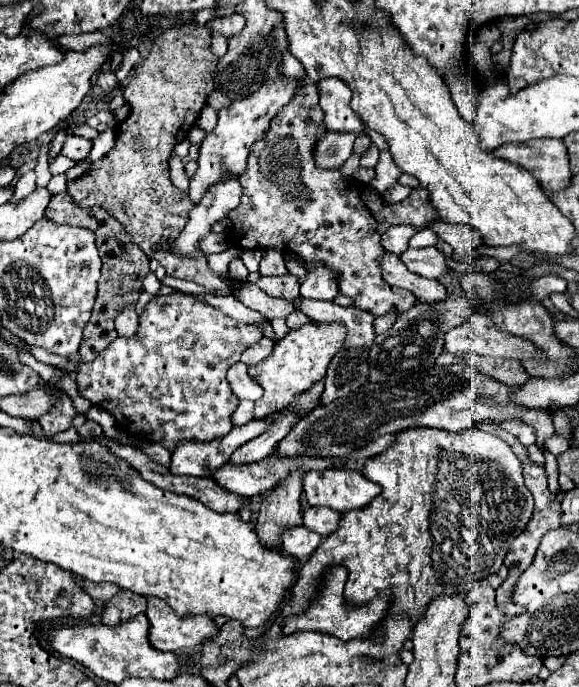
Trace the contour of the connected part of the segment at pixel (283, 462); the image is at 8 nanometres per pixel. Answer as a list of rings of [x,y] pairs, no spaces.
[[[271,454],[271,456],[267,456],[267,458],[259,460],[259,462],[243,464],[243,466],[227,462],[227,464],[223,464],[221,468],[217,468],[217,470],[211,474],[211,478],[215,480],[217,486],[225,488],[227,492],[233,492],[233,494],[237,494],[237,496],[249,498],[249,496],[255,496],[255,494],[273,490],[283,478],[289,476],[291,470],[299,470],[299,468],[301,468],[301,470],[309,472],[309,470],[325,470],[325,468],[331,468],[331,466],[335,466],[335,462],[329,460],[329,458],[327,458],[327,460],[323,460],[323,458],[309,458],[309,456],[301,456],[301,458],[281,458],[281,456],[273,456],[273,454]]]

